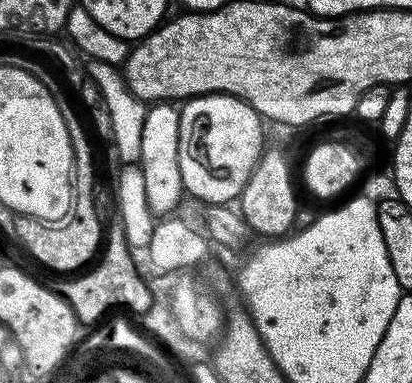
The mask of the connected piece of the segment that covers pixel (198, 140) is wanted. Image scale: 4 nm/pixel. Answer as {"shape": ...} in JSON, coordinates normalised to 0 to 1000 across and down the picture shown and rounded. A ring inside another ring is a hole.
{"shape":[[[485,245],[476,256],[459,256],[444,269],[437,287],[437,373],[432,376],[432,439],[442,460],[442,480],[449,499],[459,509],[468,507],[478,520],[473,522],[485,533],[502,533],[507,527],[539,527],[546,533],[561,530],[566,522],[580,520],[583,507],[590,501],[592,483],[600,480],[602,465],[612,454],[612,444],[629,420],[636,389],[643,384],[641,373],[641,339],[636,332],[636,311],[621,295],[621,285],[607,272],[597,272],[583,256],[568,253],[563,245]]]}

